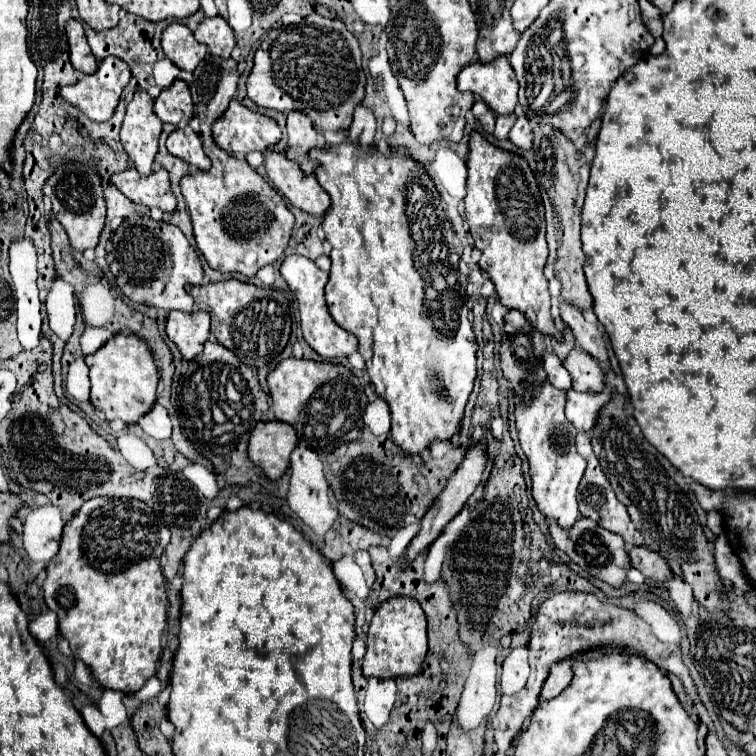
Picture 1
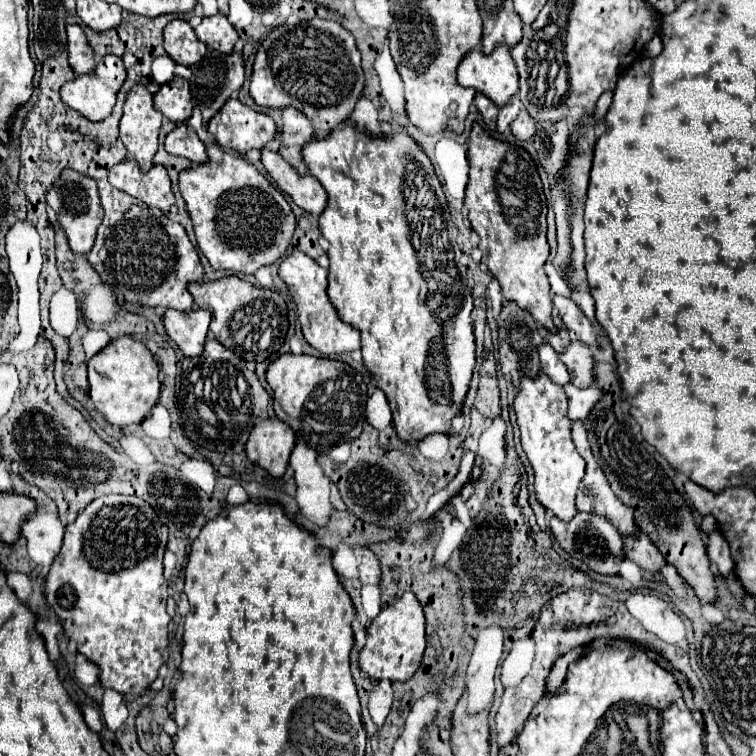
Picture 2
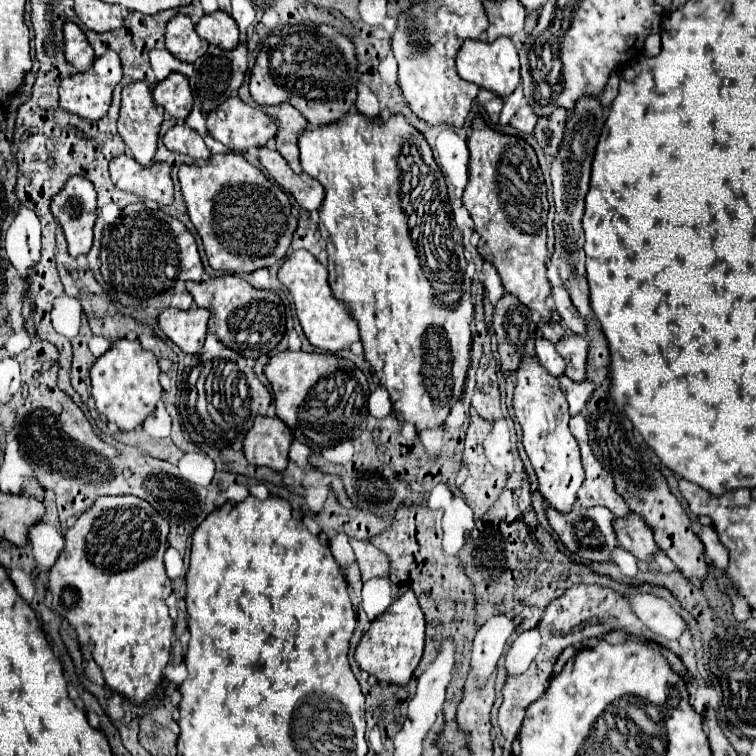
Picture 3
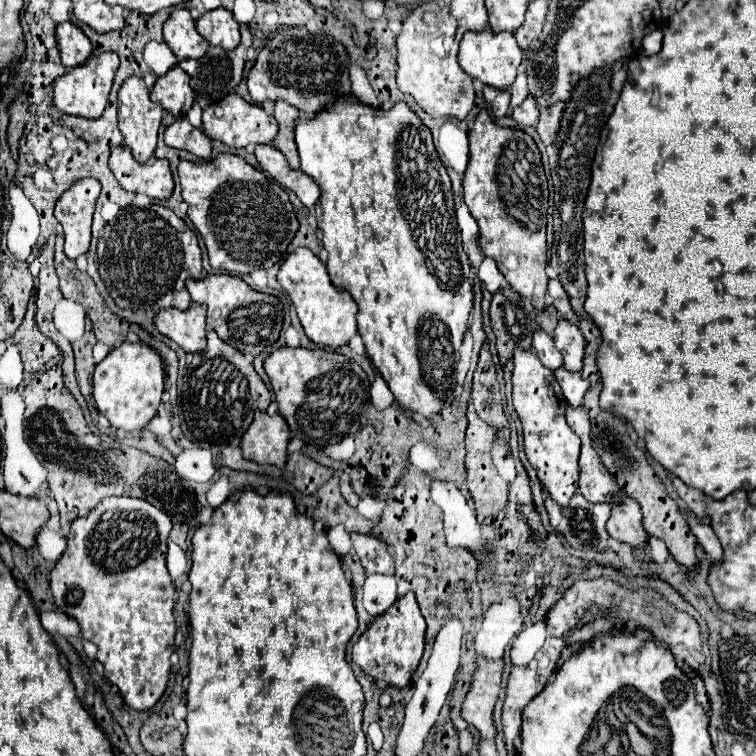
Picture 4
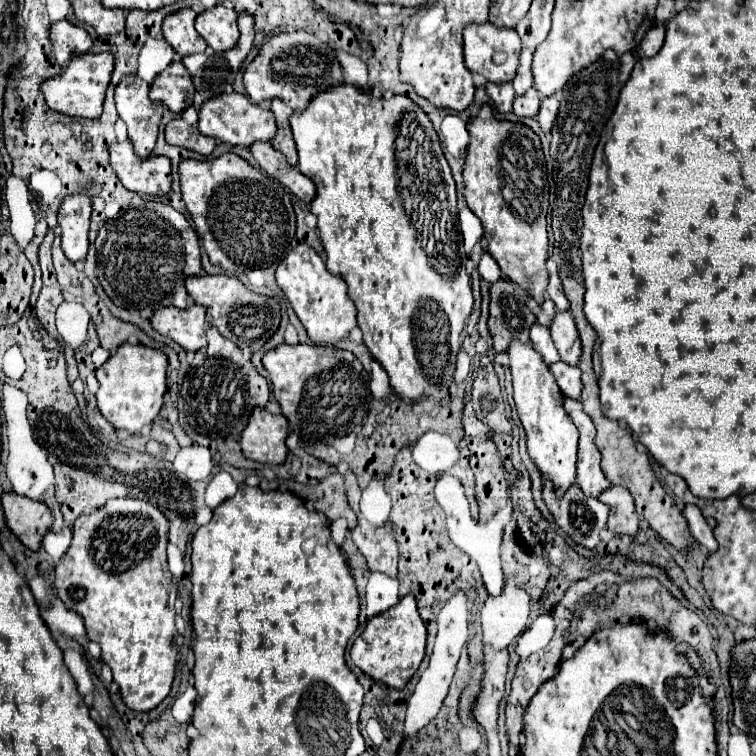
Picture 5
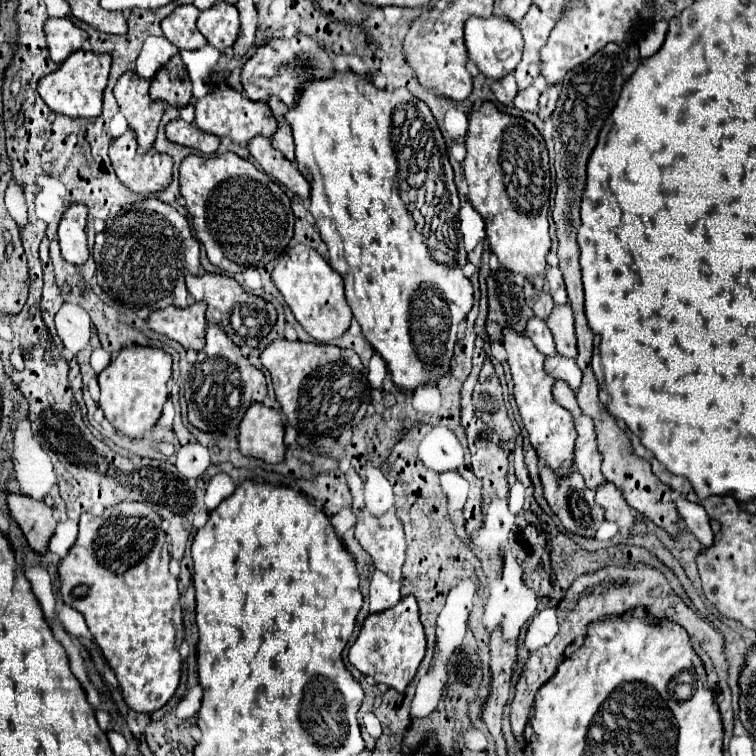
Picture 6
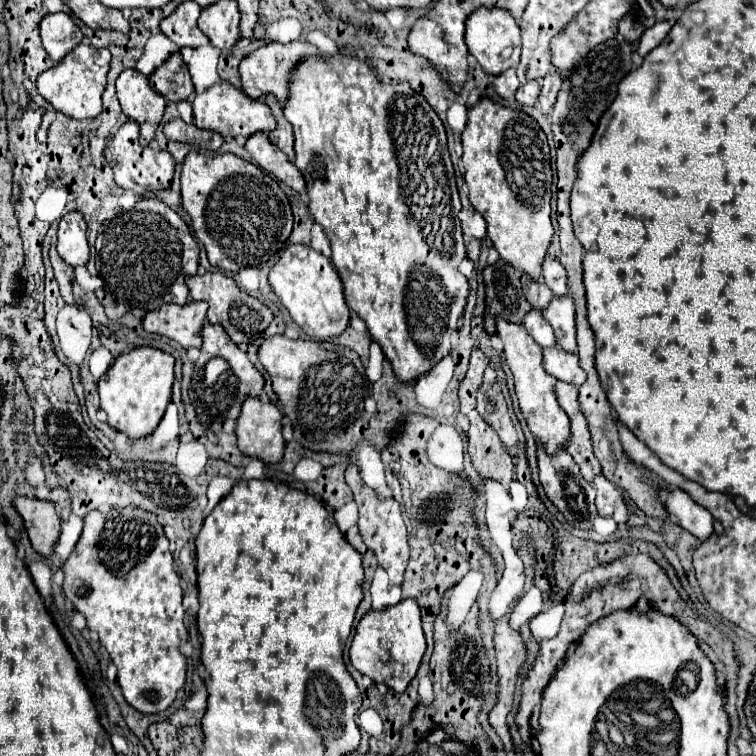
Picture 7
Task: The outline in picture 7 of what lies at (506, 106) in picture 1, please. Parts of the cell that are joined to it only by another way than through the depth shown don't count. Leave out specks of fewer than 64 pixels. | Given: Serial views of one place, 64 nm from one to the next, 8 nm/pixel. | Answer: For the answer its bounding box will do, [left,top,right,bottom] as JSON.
[466,8,520,74]

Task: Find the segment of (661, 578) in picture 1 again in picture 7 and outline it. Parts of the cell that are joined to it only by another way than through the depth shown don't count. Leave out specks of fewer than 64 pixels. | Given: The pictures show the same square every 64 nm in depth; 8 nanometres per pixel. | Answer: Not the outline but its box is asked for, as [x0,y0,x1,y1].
[594,476,628,524]

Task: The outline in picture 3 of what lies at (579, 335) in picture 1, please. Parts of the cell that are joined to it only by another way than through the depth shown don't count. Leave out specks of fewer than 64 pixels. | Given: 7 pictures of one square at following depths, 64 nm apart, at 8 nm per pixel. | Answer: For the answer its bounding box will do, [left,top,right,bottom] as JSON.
[552,288,586,336]

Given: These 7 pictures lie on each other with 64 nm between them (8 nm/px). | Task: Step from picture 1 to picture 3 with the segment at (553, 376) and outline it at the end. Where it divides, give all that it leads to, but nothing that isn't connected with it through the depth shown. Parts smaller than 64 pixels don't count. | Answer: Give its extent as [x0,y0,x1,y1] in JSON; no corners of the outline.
[536,338,564,378]

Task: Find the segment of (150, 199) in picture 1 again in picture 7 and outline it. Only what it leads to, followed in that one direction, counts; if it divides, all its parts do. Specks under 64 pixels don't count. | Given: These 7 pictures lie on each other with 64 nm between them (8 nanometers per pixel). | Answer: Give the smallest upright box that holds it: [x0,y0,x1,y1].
[106,120,174,194]

